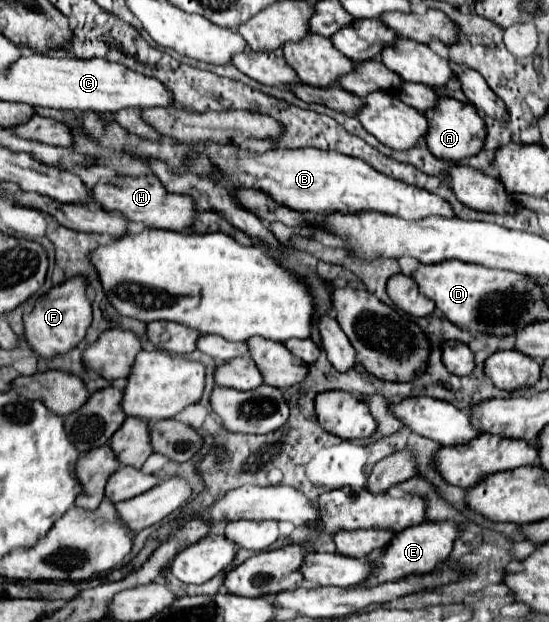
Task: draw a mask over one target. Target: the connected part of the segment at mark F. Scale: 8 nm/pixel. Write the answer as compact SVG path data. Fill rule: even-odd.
M69 279L69 283L61 283L53 287L47 295L43 295L31 309L31 313L23 315L25 341L39 357L57 357L77 347L85 339L85 333L91 325L91 303L85 295L85 279Z

